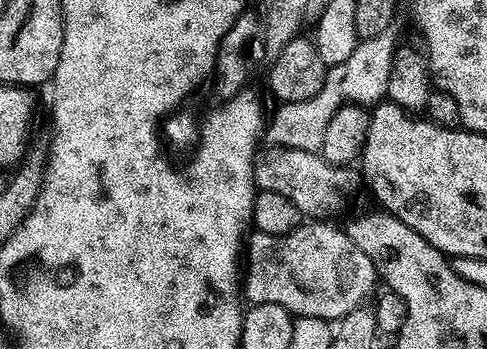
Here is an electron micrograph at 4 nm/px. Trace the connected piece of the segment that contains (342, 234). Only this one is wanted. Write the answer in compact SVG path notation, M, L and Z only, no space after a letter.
M315 219L310 223L298 225L285 235L252 232L245 241L247 282L242 282L242 296L246 300L248 297L251 305L280 305L296 318L316 317L328 323L348 318L355 309L360 308L364 304L362 301L374 291L375 281L377 285L375 265L369 255L365 255L365 251L361 251L361 247L353 243L347 232L340 226L338 229L337 226L326 225L325 222L323 219Z

